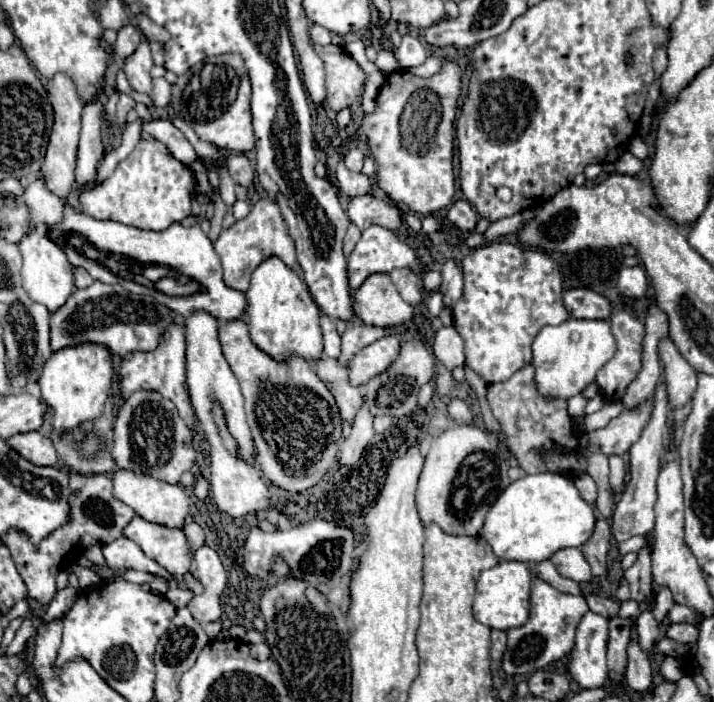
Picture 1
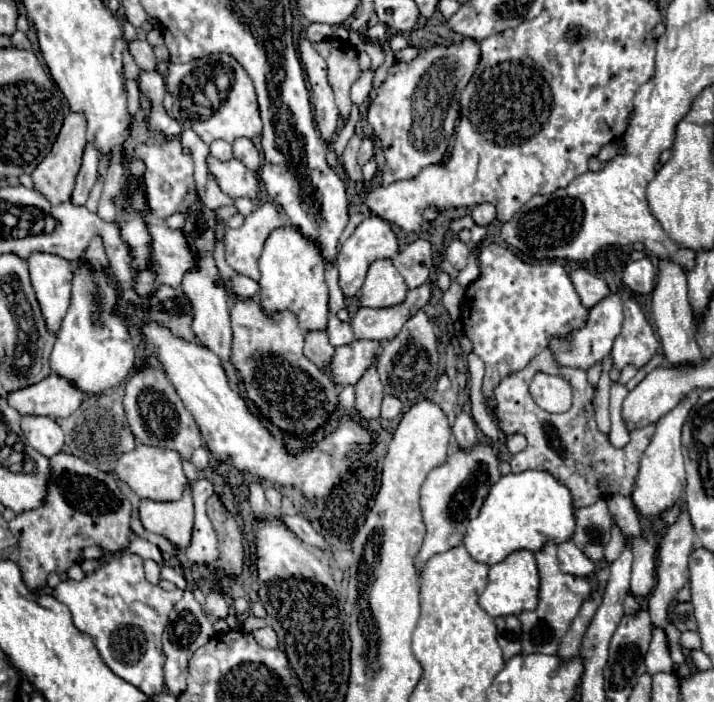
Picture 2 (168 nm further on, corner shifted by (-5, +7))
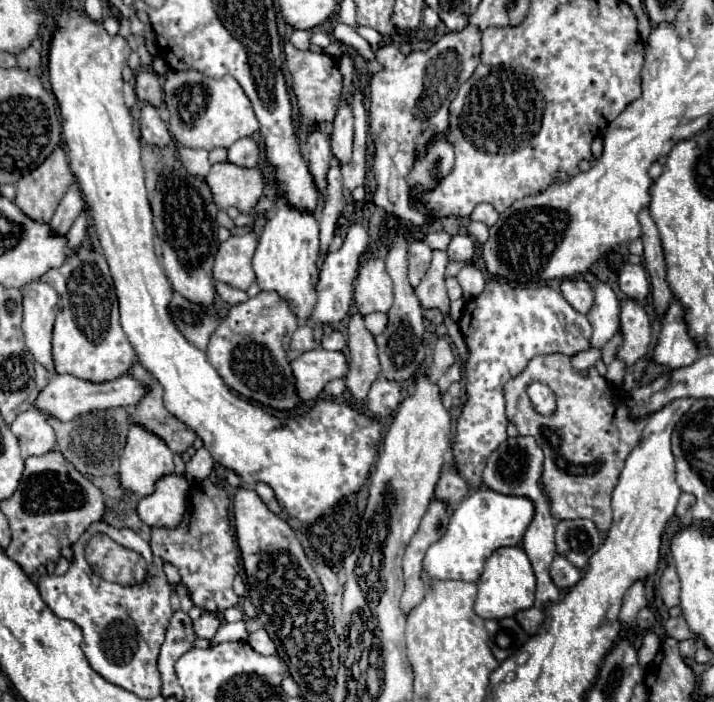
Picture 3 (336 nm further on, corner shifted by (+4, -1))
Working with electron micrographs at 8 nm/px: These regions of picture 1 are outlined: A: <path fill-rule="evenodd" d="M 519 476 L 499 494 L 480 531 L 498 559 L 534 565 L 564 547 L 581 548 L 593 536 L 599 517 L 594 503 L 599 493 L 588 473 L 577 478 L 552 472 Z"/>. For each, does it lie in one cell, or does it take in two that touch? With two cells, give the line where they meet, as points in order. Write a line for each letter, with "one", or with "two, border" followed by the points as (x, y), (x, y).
A: two, border (574, 478), (576, 490), (593, 505)

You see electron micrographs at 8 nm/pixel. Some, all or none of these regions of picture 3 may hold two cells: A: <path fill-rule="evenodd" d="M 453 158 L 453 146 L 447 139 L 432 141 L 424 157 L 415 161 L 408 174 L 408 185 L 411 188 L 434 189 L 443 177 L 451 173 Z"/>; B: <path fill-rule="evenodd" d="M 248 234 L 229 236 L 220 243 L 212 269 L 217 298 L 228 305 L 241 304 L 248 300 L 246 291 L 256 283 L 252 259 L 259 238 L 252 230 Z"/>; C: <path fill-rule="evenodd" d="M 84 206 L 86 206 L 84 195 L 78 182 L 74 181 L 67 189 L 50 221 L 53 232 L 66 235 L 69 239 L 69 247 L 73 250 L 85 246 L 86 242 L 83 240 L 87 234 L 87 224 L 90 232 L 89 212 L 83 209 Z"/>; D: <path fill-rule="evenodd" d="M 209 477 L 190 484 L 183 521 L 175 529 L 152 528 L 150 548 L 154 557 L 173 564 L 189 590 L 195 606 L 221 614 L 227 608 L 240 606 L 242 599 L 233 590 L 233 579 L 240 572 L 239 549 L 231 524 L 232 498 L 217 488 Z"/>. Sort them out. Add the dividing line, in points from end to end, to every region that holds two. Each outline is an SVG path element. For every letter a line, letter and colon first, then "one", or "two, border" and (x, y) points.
A: one
B: two, border (214, 281), (223, 281), (245, 291)
C: two, border (83, 210), (77, 215), (66, 235)
D: one

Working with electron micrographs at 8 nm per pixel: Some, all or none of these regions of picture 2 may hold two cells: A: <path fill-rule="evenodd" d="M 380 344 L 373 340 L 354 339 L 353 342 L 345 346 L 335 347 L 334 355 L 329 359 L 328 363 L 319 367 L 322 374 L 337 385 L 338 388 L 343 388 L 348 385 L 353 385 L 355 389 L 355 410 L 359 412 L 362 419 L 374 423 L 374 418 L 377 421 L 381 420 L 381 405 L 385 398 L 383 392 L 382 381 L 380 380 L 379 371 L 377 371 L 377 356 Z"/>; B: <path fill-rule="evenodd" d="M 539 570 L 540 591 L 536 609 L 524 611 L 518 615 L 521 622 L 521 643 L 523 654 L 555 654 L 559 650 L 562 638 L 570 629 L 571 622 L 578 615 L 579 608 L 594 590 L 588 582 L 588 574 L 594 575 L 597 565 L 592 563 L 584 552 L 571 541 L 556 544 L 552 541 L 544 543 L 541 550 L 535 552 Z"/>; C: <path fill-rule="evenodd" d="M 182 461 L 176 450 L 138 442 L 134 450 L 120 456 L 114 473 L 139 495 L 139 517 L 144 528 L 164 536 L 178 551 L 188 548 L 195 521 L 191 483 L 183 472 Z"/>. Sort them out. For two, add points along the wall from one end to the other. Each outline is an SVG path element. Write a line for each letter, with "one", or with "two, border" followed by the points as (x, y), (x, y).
A: two, border (374, 357), (364, 371), (354, 385)
B: two, border (558, 545), (556, 548), (558, 566), (567, 573), (586, 578)
C: two, border (188, 483), (184, 485), (183, 491), (175, 500), (157, 501), (151, 498), (141, 499)

